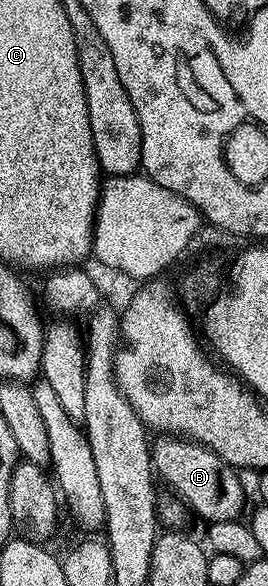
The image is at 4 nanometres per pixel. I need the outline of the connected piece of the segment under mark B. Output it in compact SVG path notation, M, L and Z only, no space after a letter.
M165 433L151 443L153 470L162 484L170 487L172 494L185 504L190 512L205 519L206 524L228 519L241 519L245 507L245 487L241 484L238 468L225 463L211 449L184 437Z

